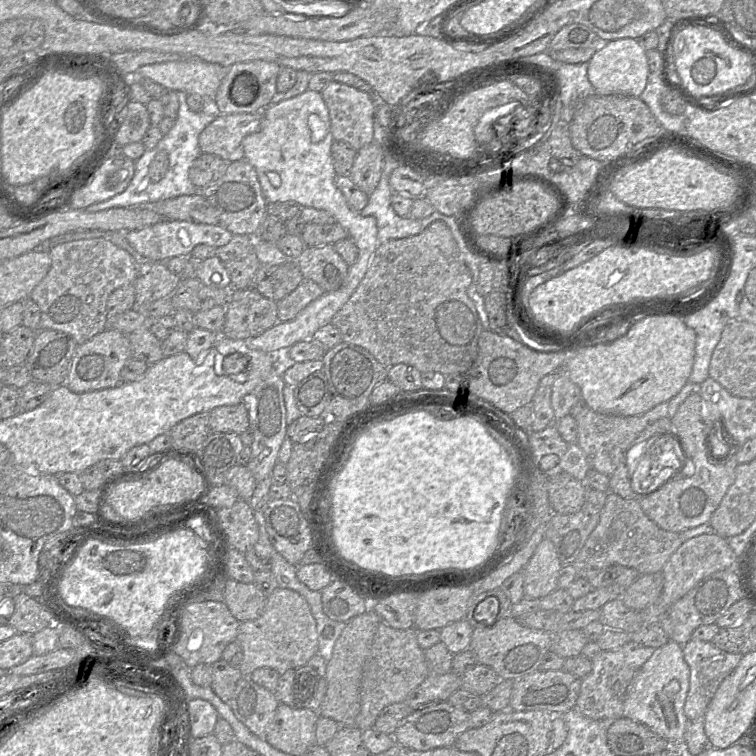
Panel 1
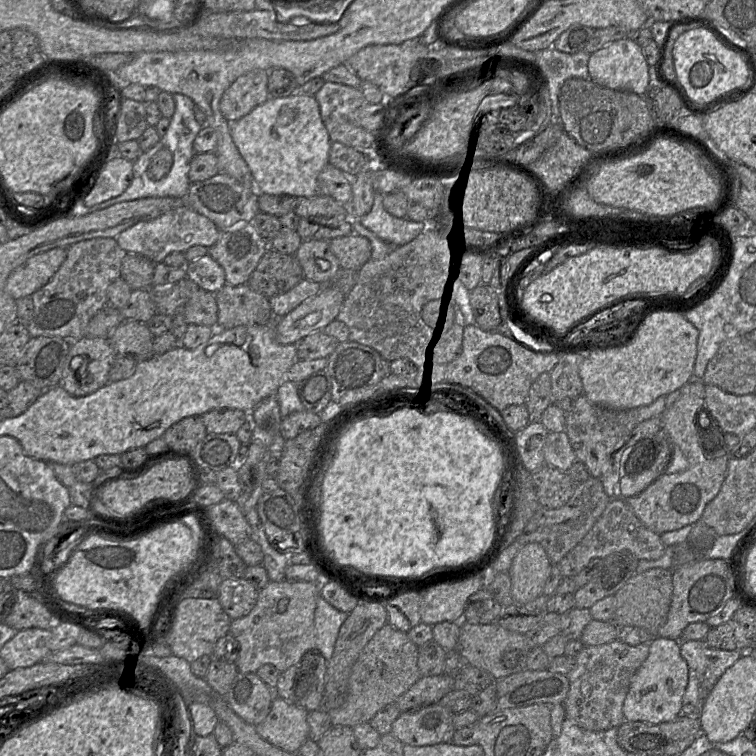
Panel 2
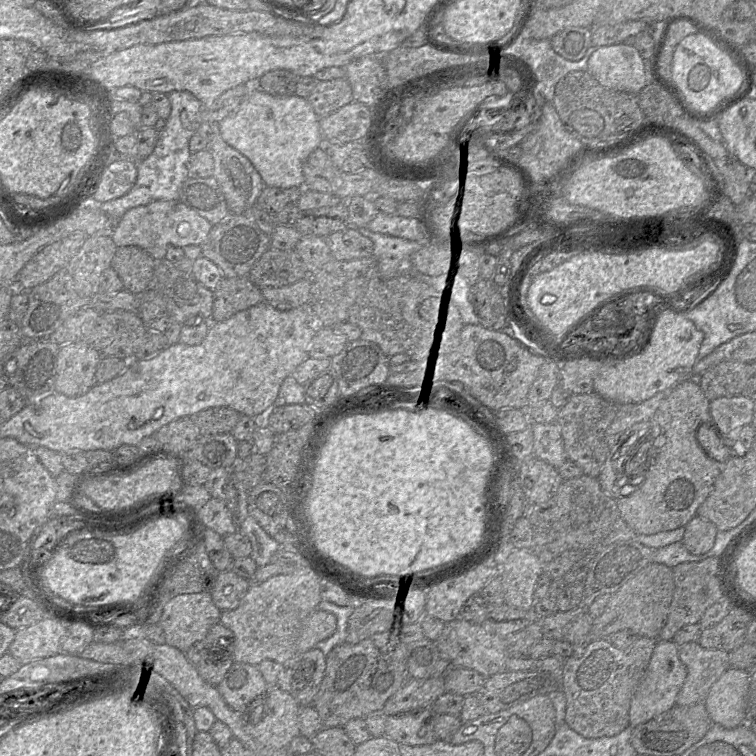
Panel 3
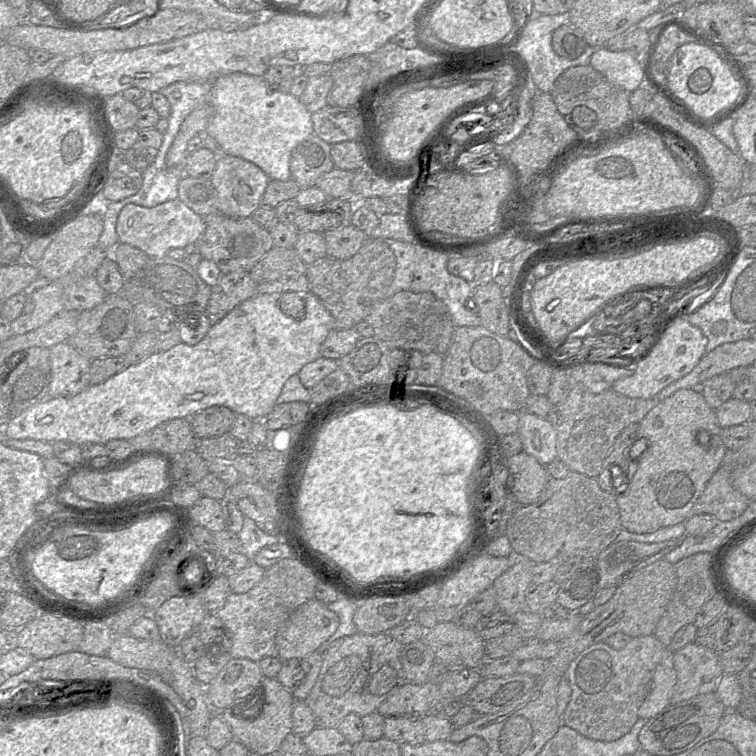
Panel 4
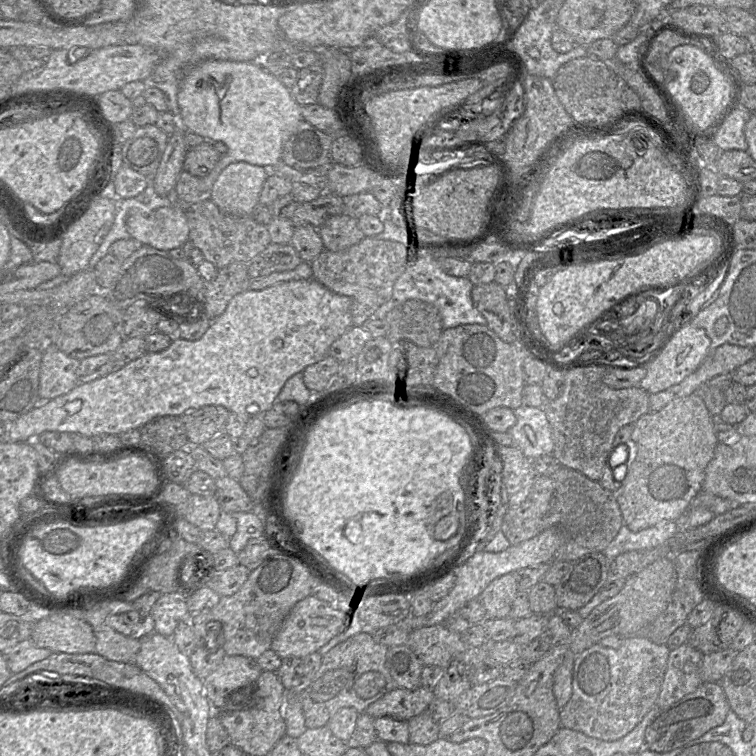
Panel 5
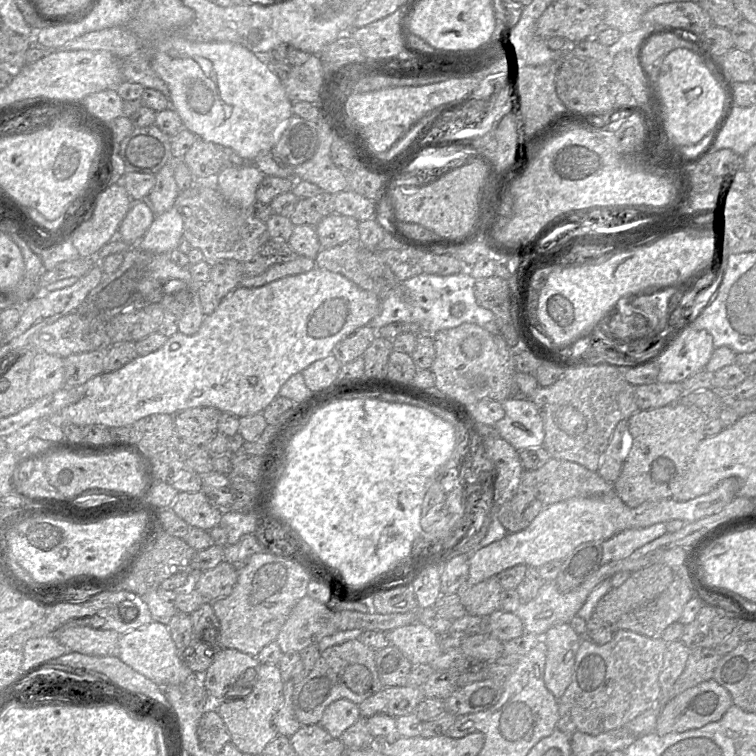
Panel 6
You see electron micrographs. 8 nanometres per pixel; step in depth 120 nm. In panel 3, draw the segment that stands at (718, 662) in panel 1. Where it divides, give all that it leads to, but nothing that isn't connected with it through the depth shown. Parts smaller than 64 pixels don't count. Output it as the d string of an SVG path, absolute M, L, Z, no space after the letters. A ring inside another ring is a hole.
M697 641L679 646L678 656L687 669L687 677L676 705L704 702L711 686L730 667L728 652L703 648Z

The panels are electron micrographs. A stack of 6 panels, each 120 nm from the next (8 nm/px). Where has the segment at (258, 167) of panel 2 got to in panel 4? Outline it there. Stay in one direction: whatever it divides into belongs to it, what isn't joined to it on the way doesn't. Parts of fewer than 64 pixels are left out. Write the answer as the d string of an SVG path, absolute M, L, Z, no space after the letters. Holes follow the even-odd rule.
M231 73L212 83L206 103L213 107L214 115L205 131L218 141L221 153L253 162L270 180L291 179L292 152L314 133L312 113L299 98L270 88L262 77Z

